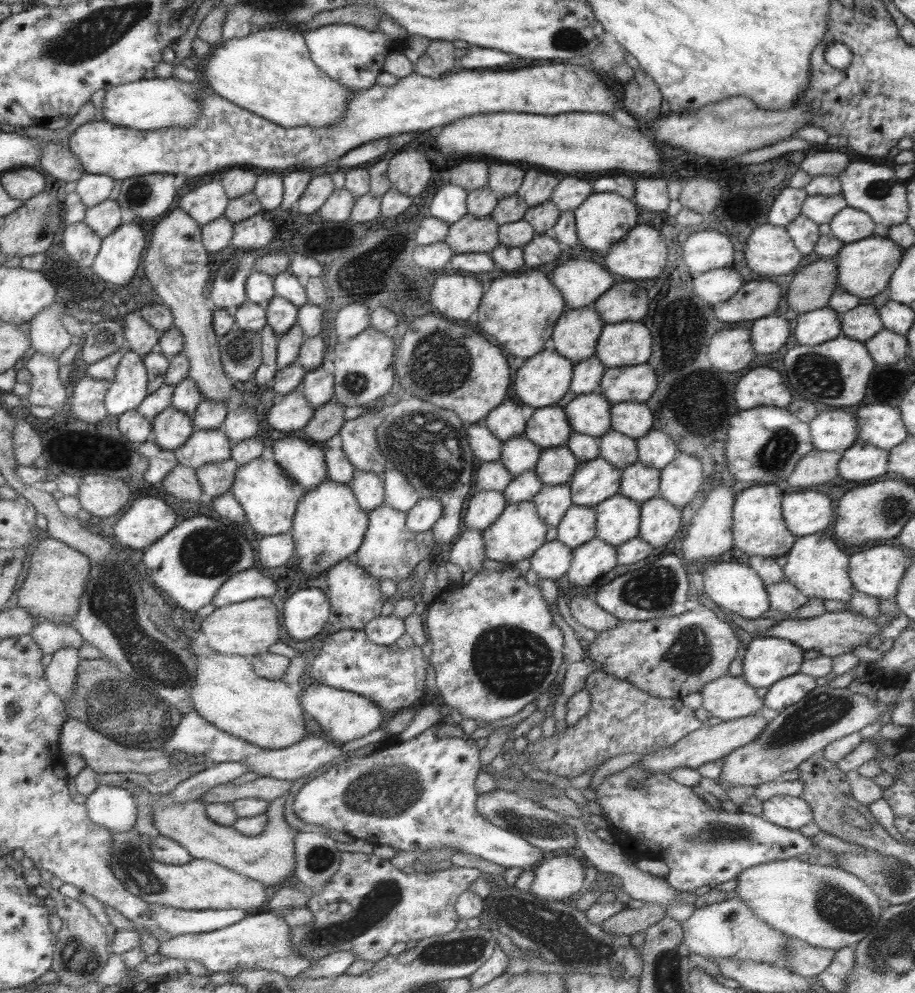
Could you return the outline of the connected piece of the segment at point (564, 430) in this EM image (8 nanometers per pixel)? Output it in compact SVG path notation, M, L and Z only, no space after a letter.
M557 404L535 408L523 434L544 449L566 445L573 433L565 409Z

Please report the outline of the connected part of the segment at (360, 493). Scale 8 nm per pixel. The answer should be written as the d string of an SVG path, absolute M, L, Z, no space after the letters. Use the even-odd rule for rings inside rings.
M355 469L348 485L353 490L362 510L367 513L386 502L385 480L382 474Z

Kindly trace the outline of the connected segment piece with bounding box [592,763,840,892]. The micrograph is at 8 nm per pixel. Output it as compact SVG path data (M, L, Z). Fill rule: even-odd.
M633 764L630 768L606 777L594 791L598 795L598 803L602 807L602 817L614 832L616 841L627 854L638 853L642 858L664 860L670 871L665 876L667 883L679 892L693 891L700 886L715 887L717 884L732 880L746 868L757 864L786 860L800 854L816 856L818 864L838 867L840 854L832 854L817 848L812 837L804 836L799 830L792 831L770 823L762 815L752 815L741 810L731 814L712 811L704 799L688 787L676 782L668 773L652 773L642 769L642 765Z

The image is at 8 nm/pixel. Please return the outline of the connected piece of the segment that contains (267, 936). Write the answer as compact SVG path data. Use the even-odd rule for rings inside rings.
M253 911L242 920L212 932L183 934L166 938L159 944L158 955L180 960L196 960L211 973L230 972L236 968L248 970L272 970L285 977L296 977L312 966L312 958L304 958L295 952L289 942L289 924L282 915L272 911Z

